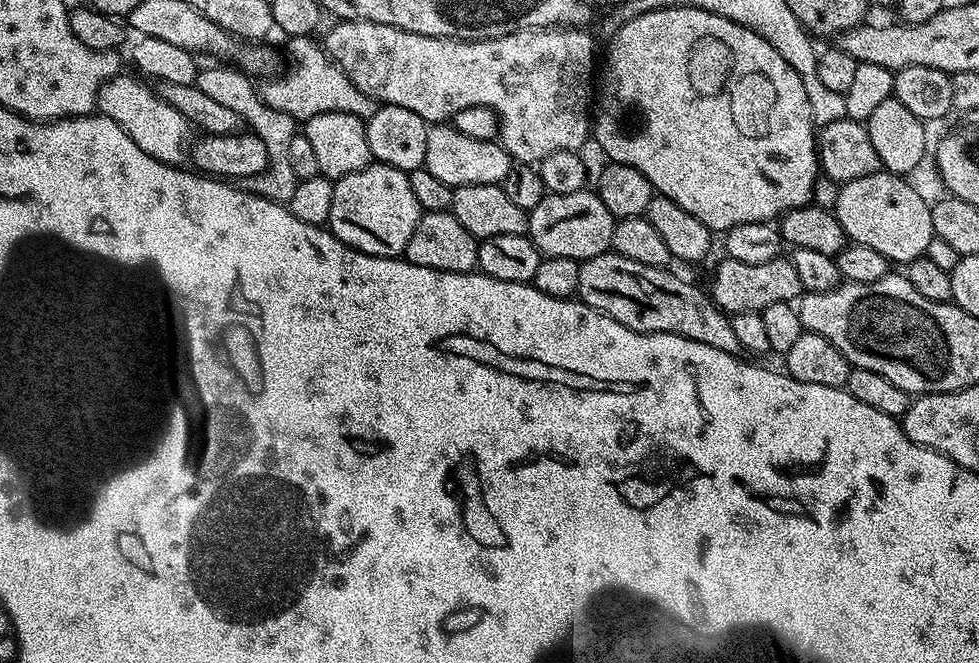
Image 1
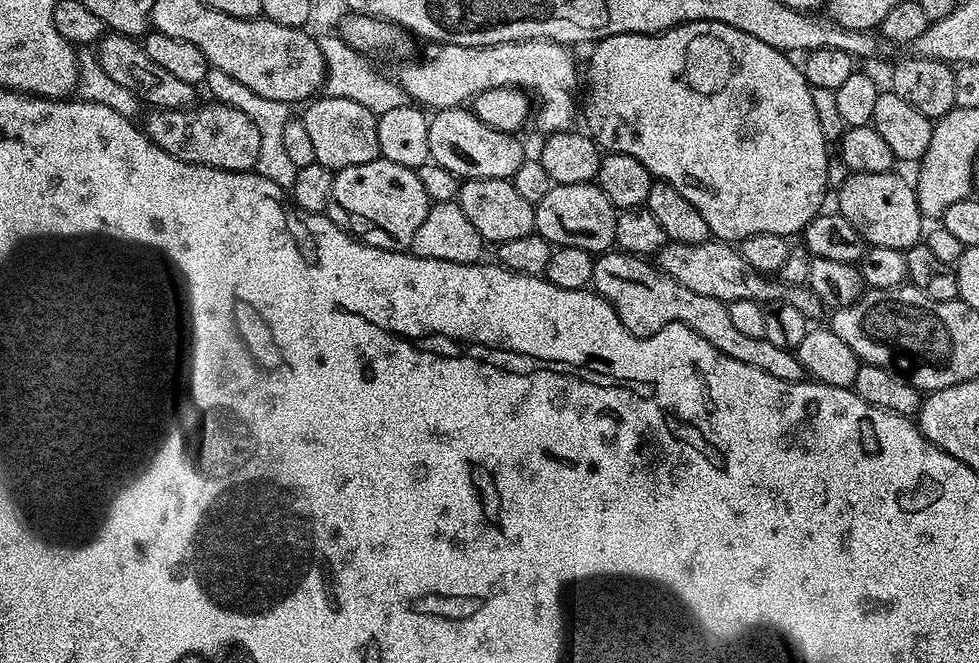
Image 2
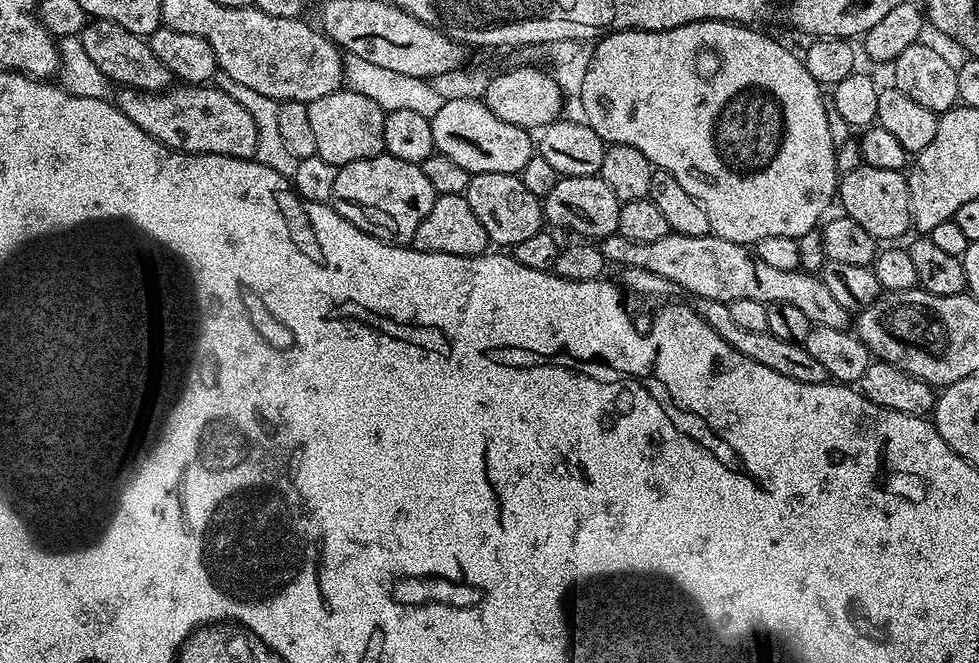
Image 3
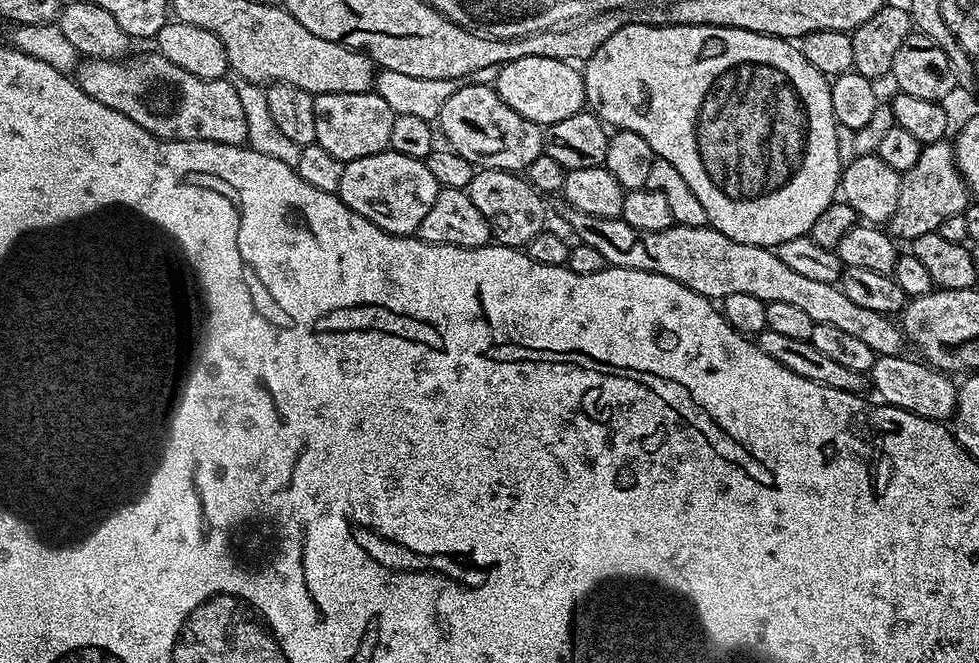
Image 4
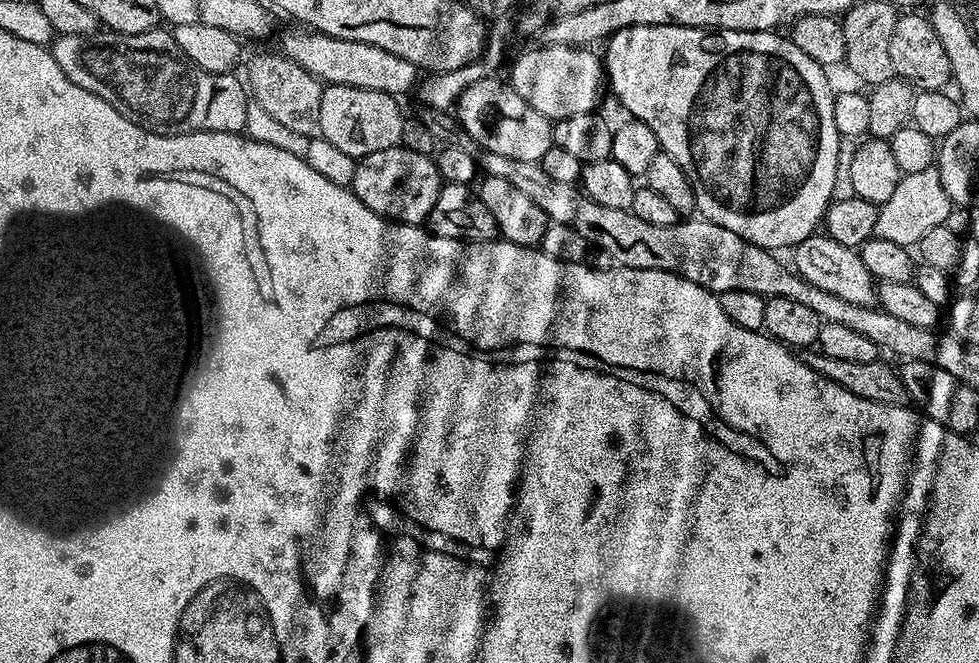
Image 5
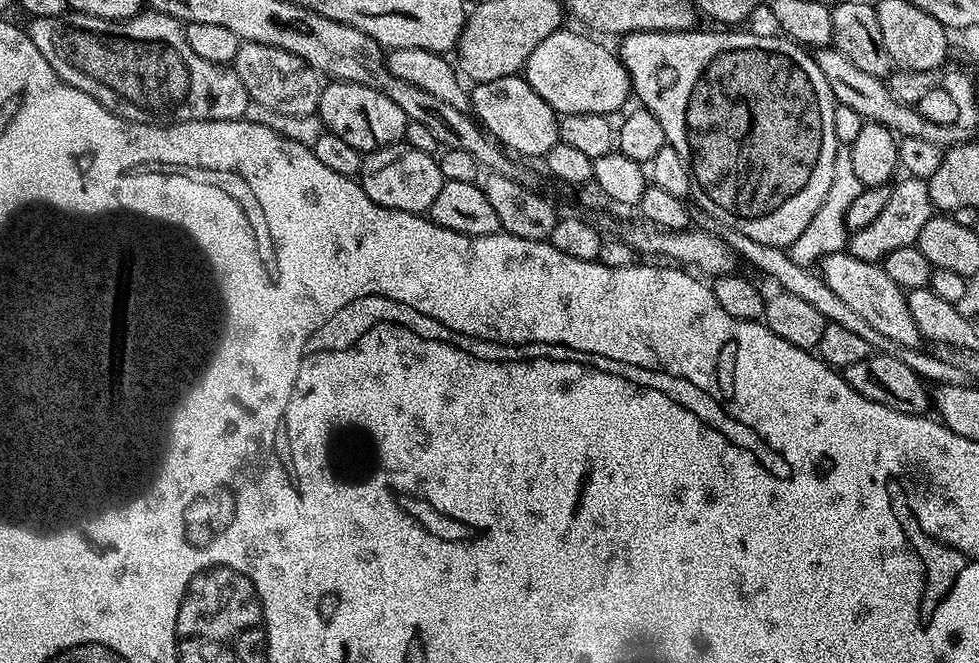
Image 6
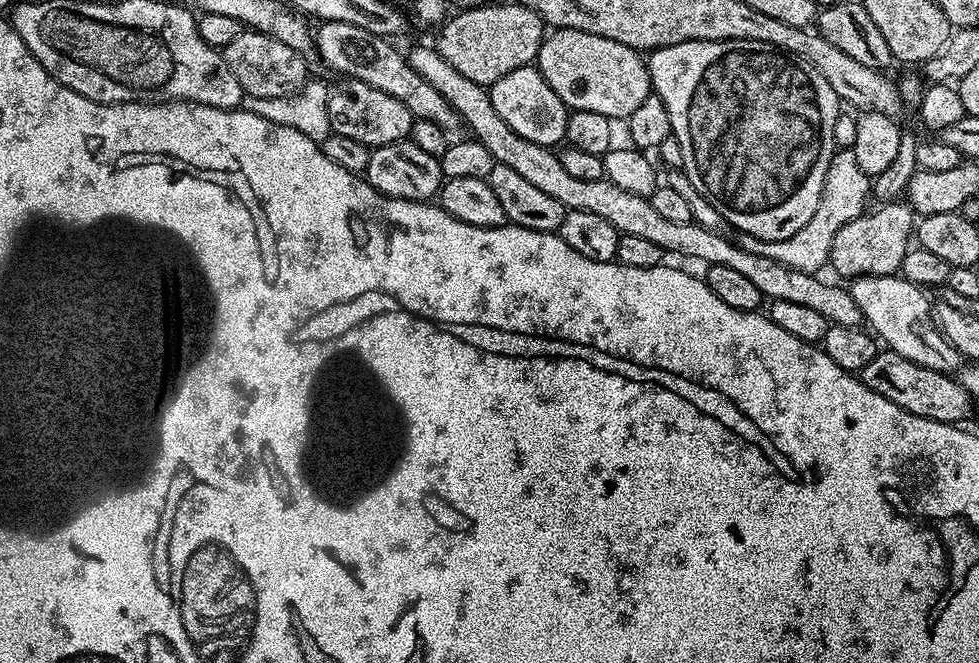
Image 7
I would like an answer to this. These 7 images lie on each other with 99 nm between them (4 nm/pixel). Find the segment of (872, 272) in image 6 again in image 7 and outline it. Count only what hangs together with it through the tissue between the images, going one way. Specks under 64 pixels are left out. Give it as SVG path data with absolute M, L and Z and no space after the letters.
M857 276L851 281L850 291L858 310L862 310L864 324L881 341L884 340L891 351L918 362L930 370L951 375L961 367L962 357L954 346L940 333L940 327L932 317L933 301L928 301L929 293L916 284L911 284L903 276Z

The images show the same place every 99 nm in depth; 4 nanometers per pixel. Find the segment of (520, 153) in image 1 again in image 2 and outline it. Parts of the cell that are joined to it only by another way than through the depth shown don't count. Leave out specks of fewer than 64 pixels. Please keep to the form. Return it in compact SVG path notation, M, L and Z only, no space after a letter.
M519 40L494 46L458 46L432 42L425 48L428 49L424 57L406 61L398 75L400 87L417 105L428 110L459 108L482 90L517 88L534 101L534 122L536 118L541 133L567 132L573 127L572 119L578 116L578 92L576 96L576 60L572 57L573 49L569 45L553 40Z

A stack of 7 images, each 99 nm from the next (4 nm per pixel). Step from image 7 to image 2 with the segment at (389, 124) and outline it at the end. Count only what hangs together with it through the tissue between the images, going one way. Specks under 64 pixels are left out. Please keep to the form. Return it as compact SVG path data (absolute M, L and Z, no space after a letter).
M327 94L313 99L302 113L302 119L314 145L316 163L333 170L346 166L362 166L362 162L374 162L381 159L378 146L378 117L366 106L350 102L350 98L334 98Z

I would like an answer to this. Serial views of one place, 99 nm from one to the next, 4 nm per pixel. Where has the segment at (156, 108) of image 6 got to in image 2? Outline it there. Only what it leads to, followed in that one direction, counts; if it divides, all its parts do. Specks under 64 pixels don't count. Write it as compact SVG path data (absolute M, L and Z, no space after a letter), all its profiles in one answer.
M207 103L195 110L178 108L149 111L146 123L148 137L159 148L166 150L166 154L182 162L231 172L253 171L258 162L258 146L262 146L262 138L258 138L258 126L254 126L254 122L250 122L250 118L246 118L246 114L234 106Z

